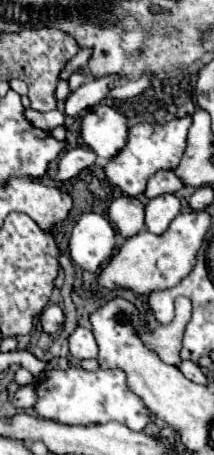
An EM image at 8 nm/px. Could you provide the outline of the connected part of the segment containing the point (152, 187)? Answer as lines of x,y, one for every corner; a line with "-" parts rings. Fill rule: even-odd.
162,170
162,172
156,172
148,184
146,184
146,192
144,196
146,198
156,198
160,194
174,194
176,190
180,190
184,184
180,182
180,178
174,176
174,172
170,170

